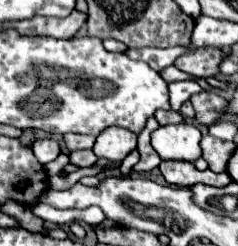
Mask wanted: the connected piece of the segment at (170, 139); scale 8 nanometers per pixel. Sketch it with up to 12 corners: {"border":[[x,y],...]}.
{"border":[[190,122],[152,132],[162,160],[194,162],[202,156],[200,130]]}

